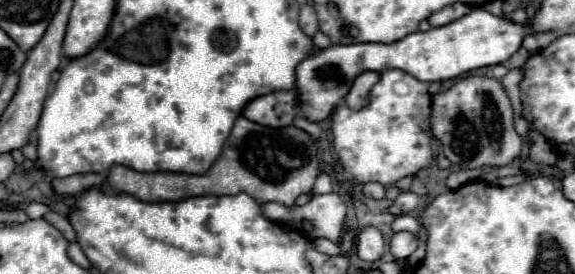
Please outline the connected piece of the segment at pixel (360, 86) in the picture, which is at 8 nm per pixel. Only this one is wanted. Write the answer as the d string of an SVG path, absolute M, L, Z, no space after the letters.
M363 72L363 74L359 74L355 78L349 94L345 96L345 104L349 108L355 108L355 110L361 108L363 106L363 100L367 98L367 94L371 90L371 86L377 84L377 82L379 82L379 72Z

